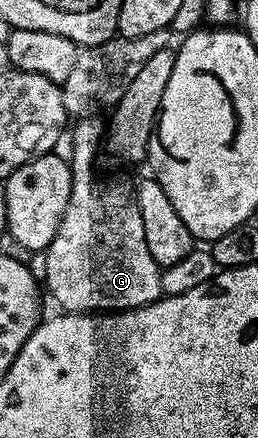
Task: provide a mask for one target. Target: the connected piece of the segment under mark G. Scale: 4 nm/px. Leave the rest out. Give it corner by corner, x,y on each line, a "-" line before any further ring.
79,117
73,123
74,135
70,138
70,154
68,153
72,171
68,208
64,208
64,216
60,220
56,236
52,236
52,244
44,251
45,289
46,286
50,289
51,296
68,314
135,310
163,297
160,288
162,270
156,264
156,260
152,260
152,252
148,252
148,244
144,241
144,219
140,217
140,208
136,204
131,187
126,187
122,182
101,182
94,171
94,165
98,162
98,149
104,146
104,122
103,119
101,122
96,117

